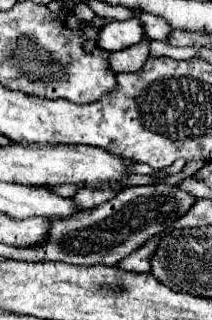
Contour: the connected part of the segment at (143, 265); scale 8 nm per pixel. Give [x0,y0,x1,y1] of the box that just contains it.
[118,231,166,273]

